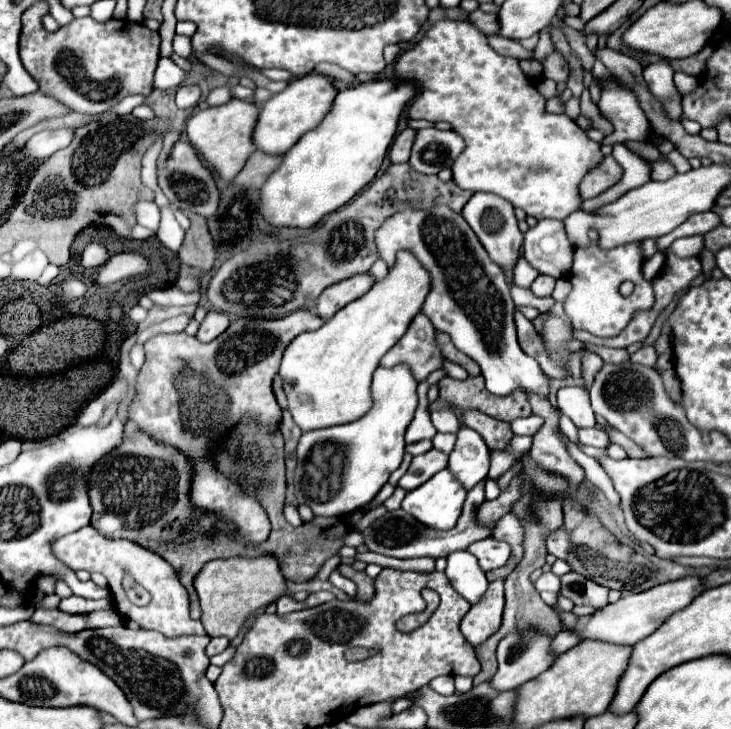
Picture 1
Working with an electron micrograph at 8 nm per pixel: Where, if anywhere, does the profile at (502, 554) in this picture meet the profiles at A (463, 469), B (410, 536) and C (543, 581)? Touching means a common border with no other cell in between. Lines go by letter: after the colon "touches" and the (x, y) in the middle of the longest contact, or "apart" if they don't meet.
A: apart
B: touches (478, 540)
C: apart

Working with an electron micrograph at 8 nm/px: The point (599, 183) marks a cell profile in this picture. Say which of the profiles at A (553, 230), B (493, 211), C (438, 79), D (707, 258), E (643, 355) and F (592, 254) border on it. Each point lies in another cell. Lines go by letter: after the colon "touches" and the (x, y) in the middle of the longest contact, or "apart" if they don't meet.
A: apart
B: apart
C: touches (584, 178)
D: apart
E: apart
F: apart

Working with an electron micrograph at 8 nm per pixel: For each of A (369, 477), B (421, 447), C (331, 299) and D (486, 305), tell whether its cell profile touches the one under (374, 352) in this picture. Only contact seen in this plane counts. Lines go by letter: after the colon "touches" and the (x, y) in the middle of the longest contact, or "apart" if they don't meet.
A: touches (352, 420)
B: apart
C: touches (350, 302)
D: touches (422, 267)

